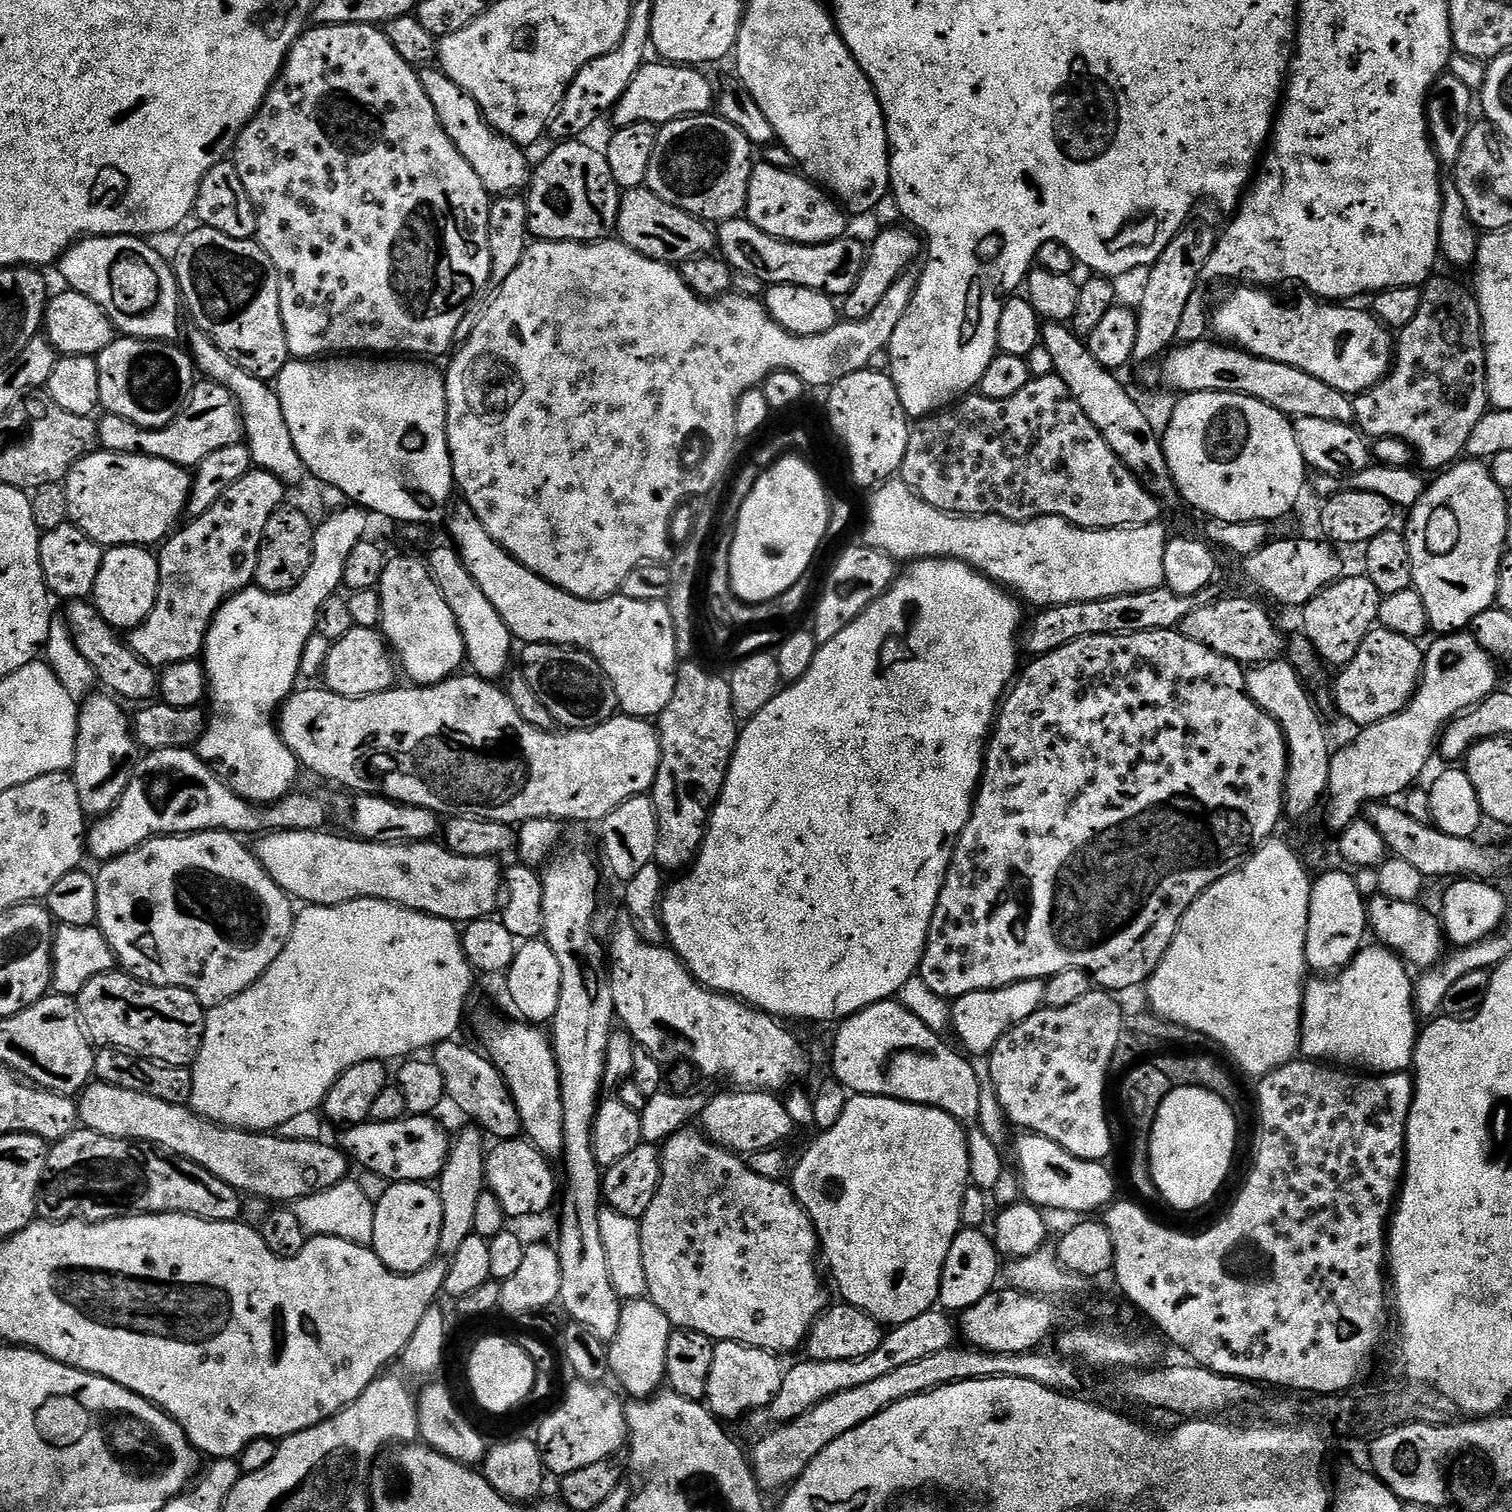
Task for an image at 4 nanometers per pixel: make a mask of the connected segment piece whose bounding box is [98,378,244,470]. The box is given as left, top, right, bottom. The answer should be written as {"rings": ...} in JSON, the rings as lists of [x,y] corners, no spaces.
{"rings":[[[207,378],[192,387],[192,396],[184,405],[180,417],[164,428],[143,428],[130,422],[130,418],[122,418],[113,412],[101,417],[98,420],[98,438],[103,451],[162,458],[189,470],[210,458],[214,450],[226,450],[226,446],[234,446],[244,440],[244,417],[240,414],[236,400],[226,386],[215,384]]]}

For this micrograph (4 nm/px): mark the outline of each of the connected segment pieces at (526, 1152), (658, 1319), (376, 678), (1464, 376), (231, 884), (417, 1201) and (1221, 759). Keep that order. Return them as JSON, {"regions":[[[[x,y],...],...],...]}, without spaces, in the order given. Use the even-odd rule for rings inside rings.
{"regions":[[[[527,1139],[502,1140],[493,1143],[484,1161],[484,1179],[487,1191],[493,1192],[502,1206],[505,1217],[540,1216],[553,1204],[558,1196],[558,1176],[552,1173],[549,1157],[542,1155]]],[[[651,1299],[630,1300],[621,1307],[618,1334],[607,1345],[607,1371],[616,1375],[617,1382],[632,1395],[633,1401],[646,1400],[665,1387],[666,1346],[673,1330],[666,1314]]],[[[353,626],[341,640],[335,641],[328,648],[328,657],[324,659],[322,669],[322,680],[328,691],[337,692],[339,696],[369,696],[387,692],[393,687],[397,683],[396,672],[398,676],[393,653],[383,635],[374,628]]],[[[1436,274],[1431,277],[1423,285],[1422,299],[1418,306],[1418,314],[1414,314],[1410,326],[1399,329],[1398,339],[1394,344],[1394,363],[1391,372],[1385,376],[1384,381],[1375,384],[1369,392],[1359,393],[1353,399],[1354,421],[1355,427],[1364,433],[1365,437],[1371,438],[1373,441],[1382,438],[1398,438],[1402,442],[1406,442],[1411,446],[1415,459],[1420,460],[1420,464],[1424,468],[1429,468],[1432,474],[1439,473],[1441,470],[1447,469],[1449,466],[1457,463],[1465,455],[1467,442],[1474,432],[1475,426],[1481,422],[1484,415],[1490,411],[1490,401],[1488,398],[1488,348],[1484,345],[1484,327],[1482,326],[1482,310],[1476,301],[1476,293],[1471,287],[1463,288],[1456,280],[1451,280],[1448,276],[1440,276]]],[[[213,830],[211,832],[192,832],[188,836],[157,836],[154,840],[146,841],[142,846],[130,850],[126,854],[116,856],[112,860],[103,861],[99,865],[100,872],[95,873],[96,885],[98,886],[98,925],[101,934],[108,939],[108,945],[115,952],[119,967],[127,972],[129,976],[136,977],[137,980],[153,984],[155,988],[185,988],[198,998],[198,1002],[205,1008],[213,1008],[238,994],[242,994],[282,954],[286,942],[292,933],[292,927],[296,921],[296,912],[293,897],[287,892],[283,892],[266,874],[266,870],[256,860],[255,851],[243,844],[241,837],[234,832],[221,832]]],[[[391,1183],[382,1199],[375,1203],[374,1238],[371,1249],[392,1272],[417,1272],[422,1270],[432,1260],[437,1259],[440,1250],[440,1235],[442,1234],[442,1202],[439,1191],[435,1187],[423,1184],[393,1184]]],[[[1150,630],[1142,634],[1094,634],[1090,638],[1078,638],[1078,642],[1070,642],[1058,650],[1054,650],[1045,656],[1037,656],[1027,661],[1022,671],[1015,677],[1014,683],[1009,687],[994,721],[994,731],[986,745],[984,758],[984,775],[980,777],[980,786],[976,790],[976,799],[972,802],[972,813],[962,830],[962,834],[956,841],[956,849],[952,855],[952,861],[948,867],[948,873],[944,879],[944,885],[938,898],[938,906],[934,910],[934,918],[930,922],[928,941],[924,947],[924,957],[920,959],[920,971],[918,975],[934,990],[934,994],[945,998],[955,998],[974,994],[975,992],[992,992],[996,988],[1009,988],[1023,980],[1047,981],[1049,976],[1062,974],[1062,970],[1082,970],[1092,977],[1093,981],[1101,989],[1111,990],[1121,994],[1127,988],[1136,988],[1143,985],[1152,976],[1152,971],[1160,965],[1166,950],[1176,937],[1178,926],[1186,914],[1189,906],[1196,901],[1201,894],[1214,882],[1226,878],[1234,870],[1238,870],[1257,852],[1263,844],[1273,839],[1276,823],[1284,816],[1284,783],[1288,773],[1288,743],[1284,741],[1282,730],[1270,714],[1266,714],[1250,698],[1245,669],[1236,661],[1202,646],[1202,642],[1190,642],[1190,638],[1183,636],[1179,630]]]]}

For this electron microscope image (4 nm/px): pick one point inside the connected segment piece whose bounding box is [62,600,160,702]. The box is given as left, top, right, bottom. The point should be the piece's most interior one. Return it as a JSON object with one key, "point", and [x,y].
{"point":[115,663]}

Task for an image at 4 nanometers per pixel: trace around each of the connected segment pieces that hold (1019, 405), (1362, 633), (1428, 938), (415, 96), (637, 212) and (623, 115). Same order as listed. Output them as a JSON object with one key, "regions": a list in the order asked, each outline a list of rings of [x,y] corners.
{"regions":[[[[1055,374],[1033,378],[1029,384],[1022,386],[1022,390],[1018,390],[1018,394],[1014,394],[1014,398],[995,400],[979,394],[969,394],[945,409],[923,417],[913,427],[910,434],[910,442],[906,446],[906,458],[902,458],[898,476],[905,484],[910,485],[923,500],[930,502],[930,506],[938,506],[938,510],[952,512],[955,516],[1001,516],[1007,520],[1022,521],[1037,520],[1043,516],[1061,516],[1066,522],[1086,529],[1137,528],[1157,523],[1161,519],[1160,512],[1162,513],[1162,506],[1154,498],[1154,494],[1150,494],[1150,490],[1146,490],[1146,486],[1138,482],[1138,478],[1122,462],[1122,458],[1118,458],[1118,454],[1114,454],[1114,450],[1106,446],[1106,438],[1098,434],[1098,426],[1094,426],[1094,422],[1086,418],[1082,406],[1078,406],[1070,390],[1066,390],[1066,382],[1062,382],[1062,378],[1058,378]]],[[[1345,575],[1337,584],[1323,588],[1316,597],[1305,604],[1302,609],[1304,615],[1303,635],[1316,648],[1316,655],[1328,664],[1343,666],[1348,664],[1358,654],[1358,646],[1377,627],[1380,615],[1380,591],[1370,582],[1367,575]]],[[[1375,895],[1367,901],[1368,927],[1371,935],[1377,936],[1379,943],[1392,949],[1397,956],[1403,958],[1413,969],[1427,970],[1437,967],[1445,959],[1446,937],[1441,917],[1427,912],[1416,902],[1394,902],[1382,895]]],[[[321,24],[312,26],[305,30],[294,42],[292,49],[288,51],[288,59],[284,61],[284,69],[280,77],[272,84],[268,97],[264,99],[264,105],[259,108],[250,123],[240,131],[240,137],[236,139],[234,149],[234,163],[238,175],[242,177],[242,186],[246,186],[246,194],[250,194],[252,205],[256,208],[256,234],[255,241],[266,250],[266,254],[274,262],[274,266],[280,275],[280,309],[282,310],[282,322],[286,330],[286,342],[288,343],[289,357],[298,360],[314,360],[327,357],[329,354],[404,354],[400,352],[413,352],[416,358],[432,358],[428,356],[440,356],[443,352],[451,353],[457,343],[456,331],[460,323],[468,316],[468,307],[472,299],[479,294],[483,288],[490,285],[490,274],[492,273],[492,259],[490,258],[490,238],[488,237],[488,215],[492,209],[490,194],[482,186],[482,178],[474,174],[474,166],[458,154],[458,146],[450,142],[446,130],[442,130],[442,122],[438,122],[438,114],[434,114],[434,106],[430,106],[430,98],[426,98],[426,90],[422,90],[419,71],[413,65],[408,64],[390,46],[388,35],[379,27],[370,24]]],[[[647,186],[629,188],[621,195],[615,235],[638,254],[673,266],[711,253],[718,244],[715,231],[705,221],[658,198]]],[[[645,62],[634,74],[634,82],[626,86],[626,94],[617,102],[610,113],[610,120],[616,128],[634,126],[638,122],[663,126],[680,120],[684,116],[703,116],[711,113],[718,92],[703,76],[701,69],[696,66],[670,64],[667,62]]]]}

